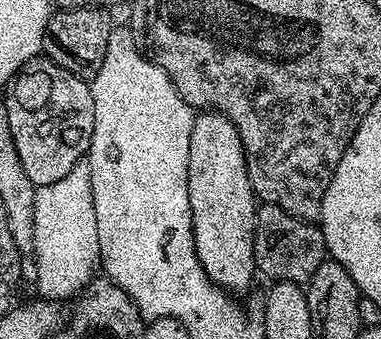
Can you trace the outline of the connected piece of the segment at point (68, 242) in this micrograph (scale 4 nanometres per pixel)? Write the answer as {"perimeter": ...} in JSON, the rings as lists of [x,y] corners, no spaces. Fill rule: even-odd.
{"perimeter":[[[88,158],[80,159],[75,169],[60,181],[51,185],[36,188],[35,205],[33,206],[33,249],[35,257],[35,279],[37,293],[44,299],[65,301],[65,298],[76,296],[94,276],[94,269],[100,262],[98,230],[95,222],[94,197],[91,192],[91,169]]]}

